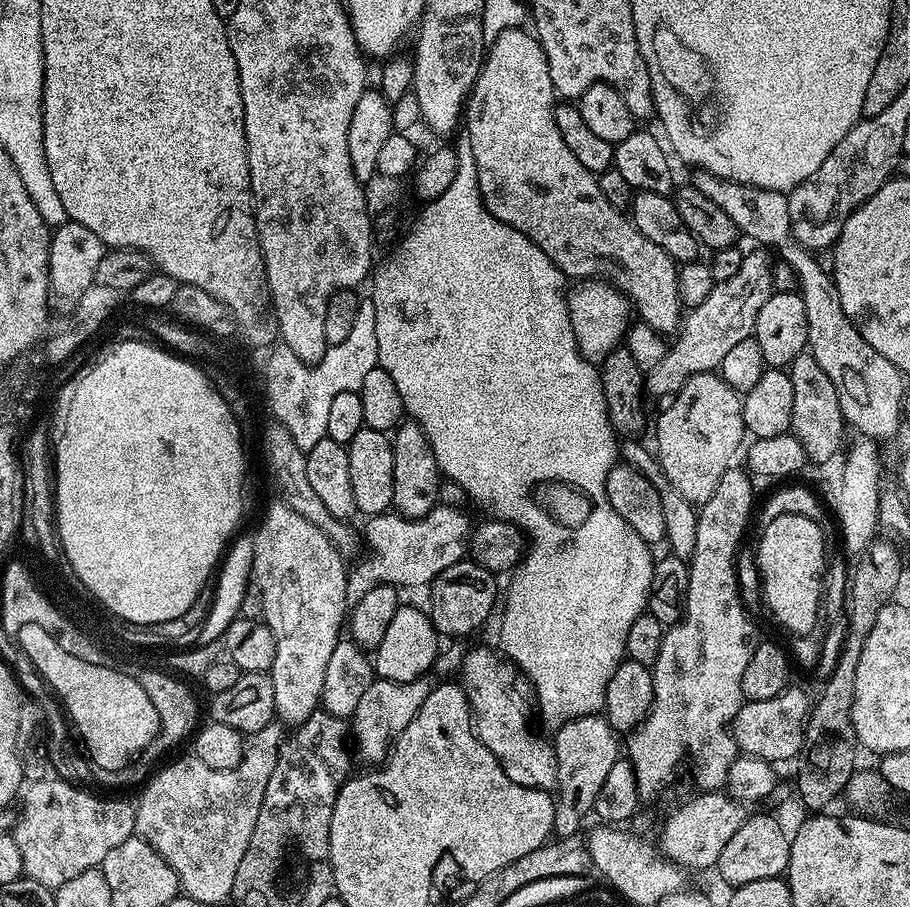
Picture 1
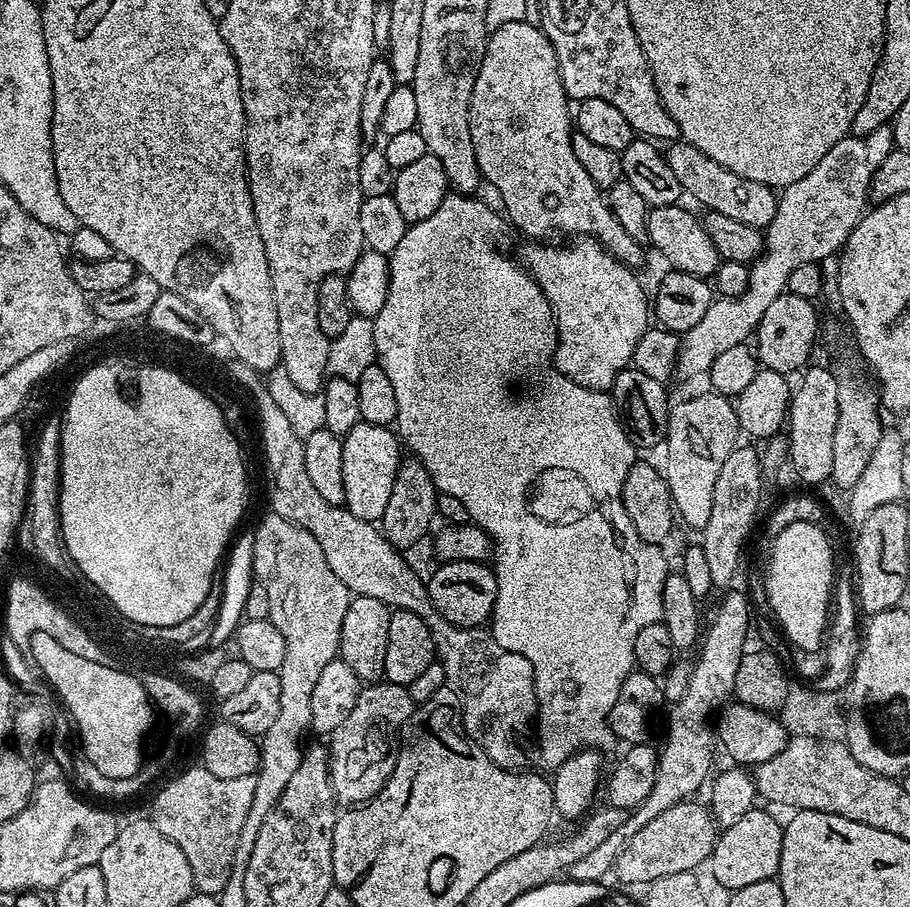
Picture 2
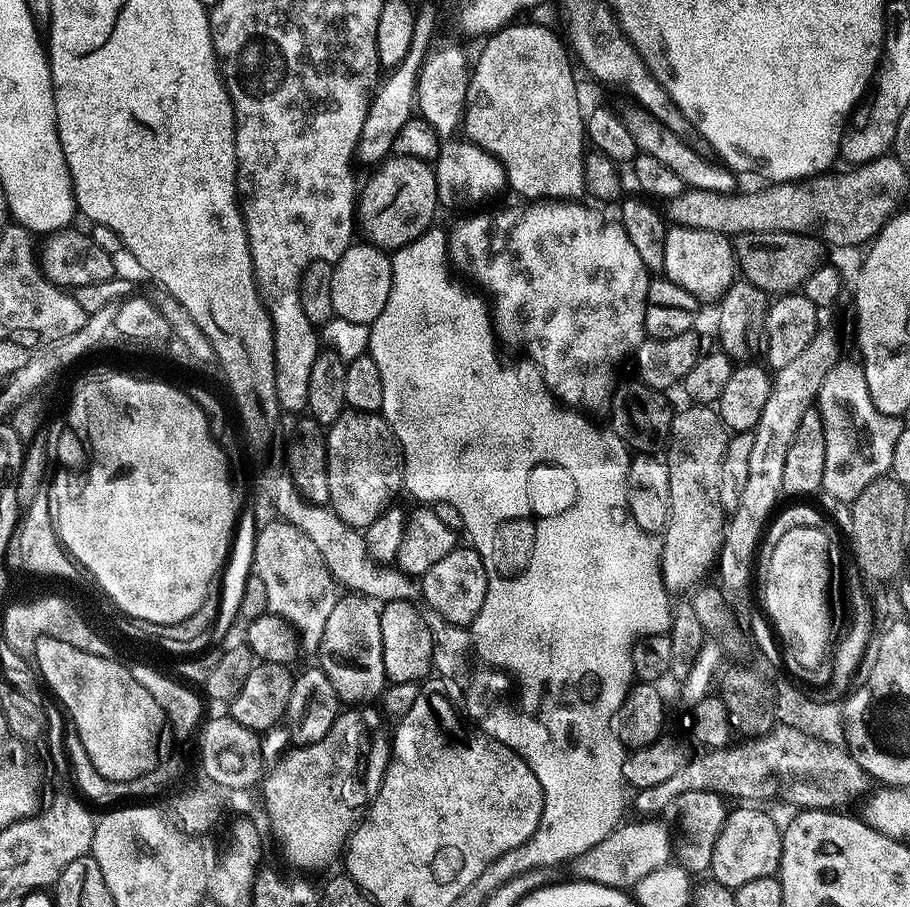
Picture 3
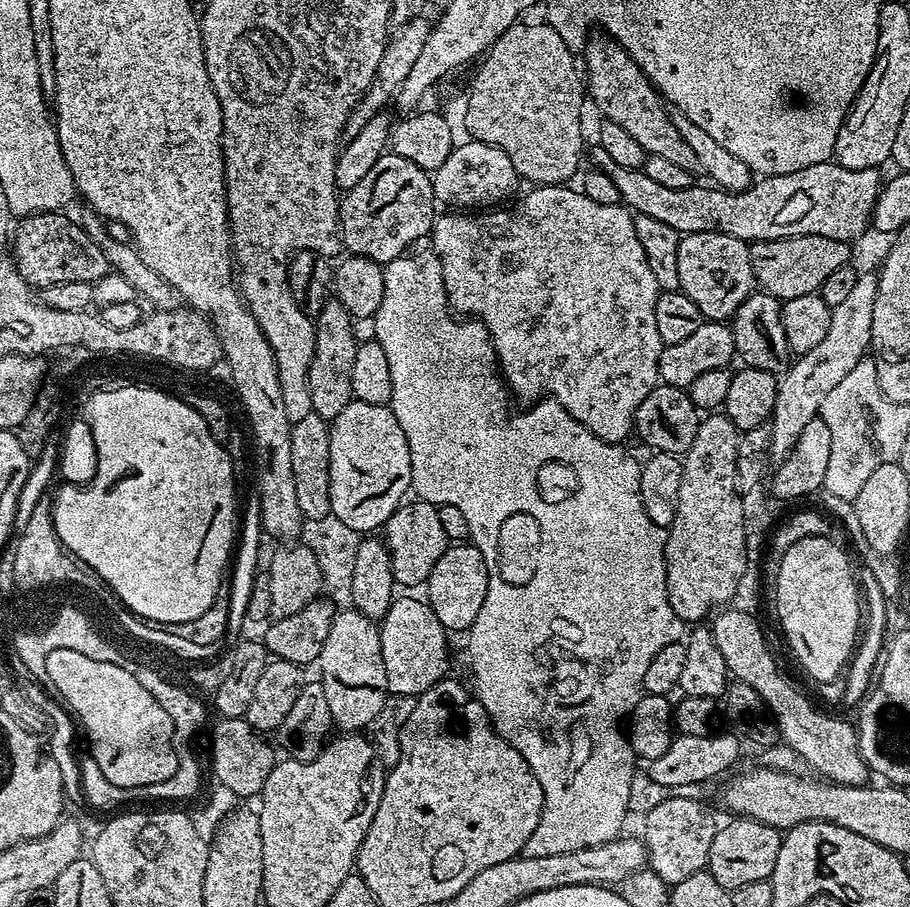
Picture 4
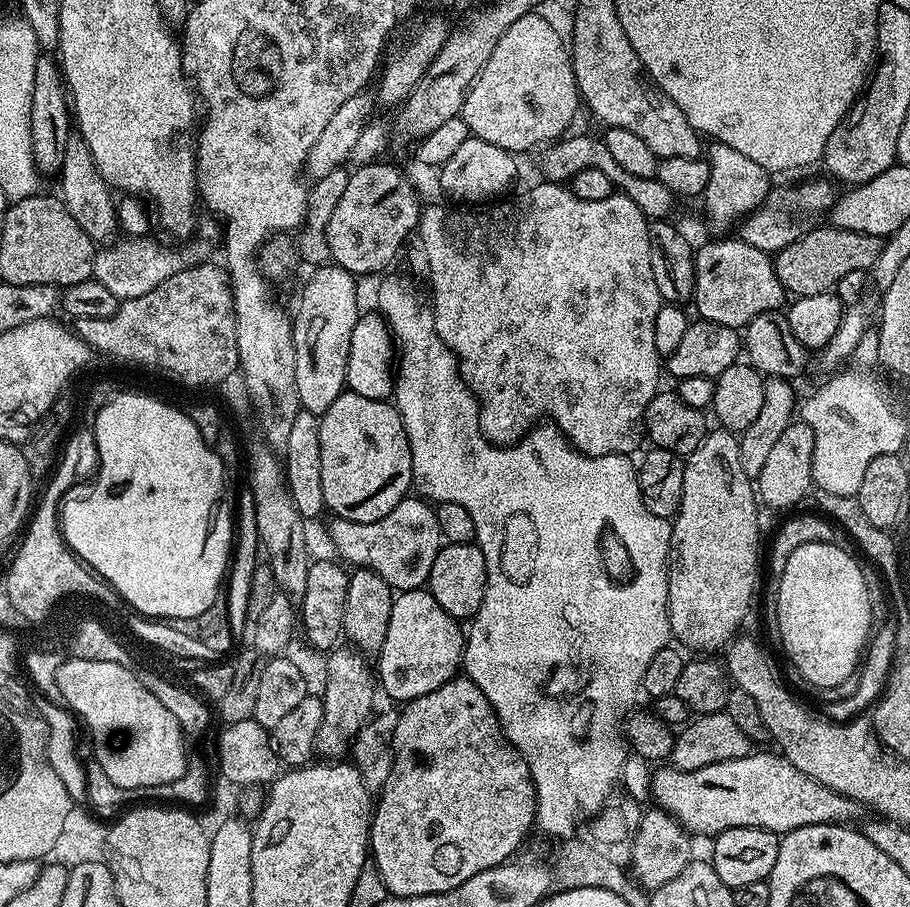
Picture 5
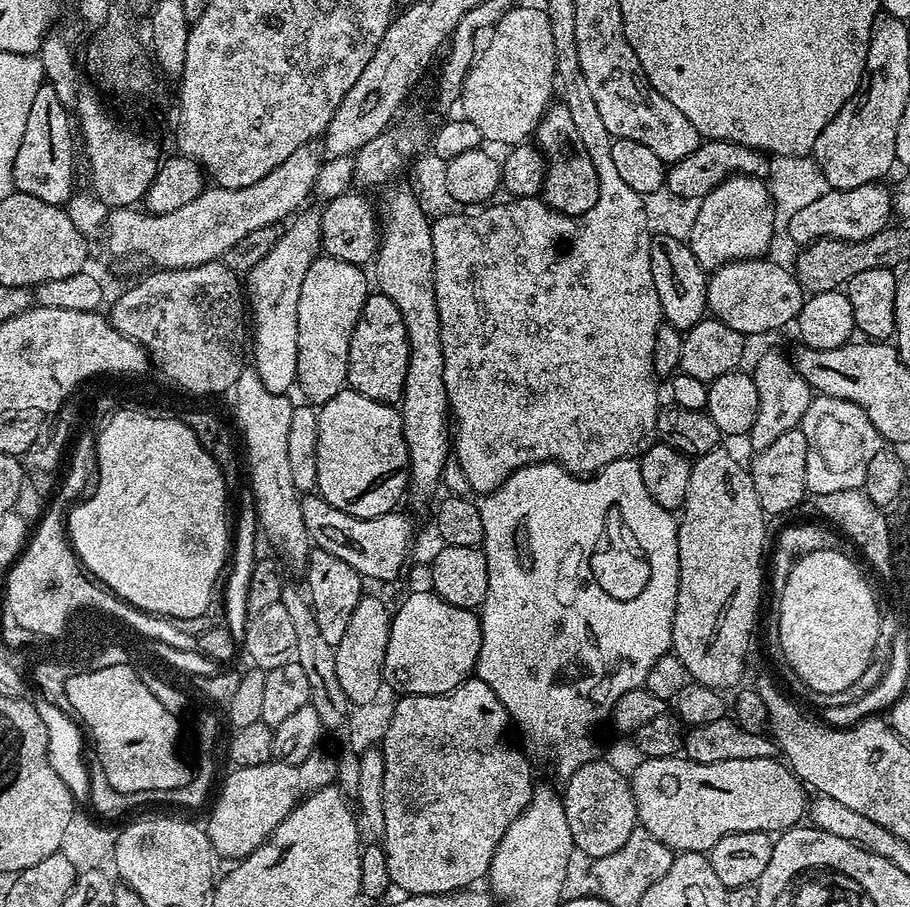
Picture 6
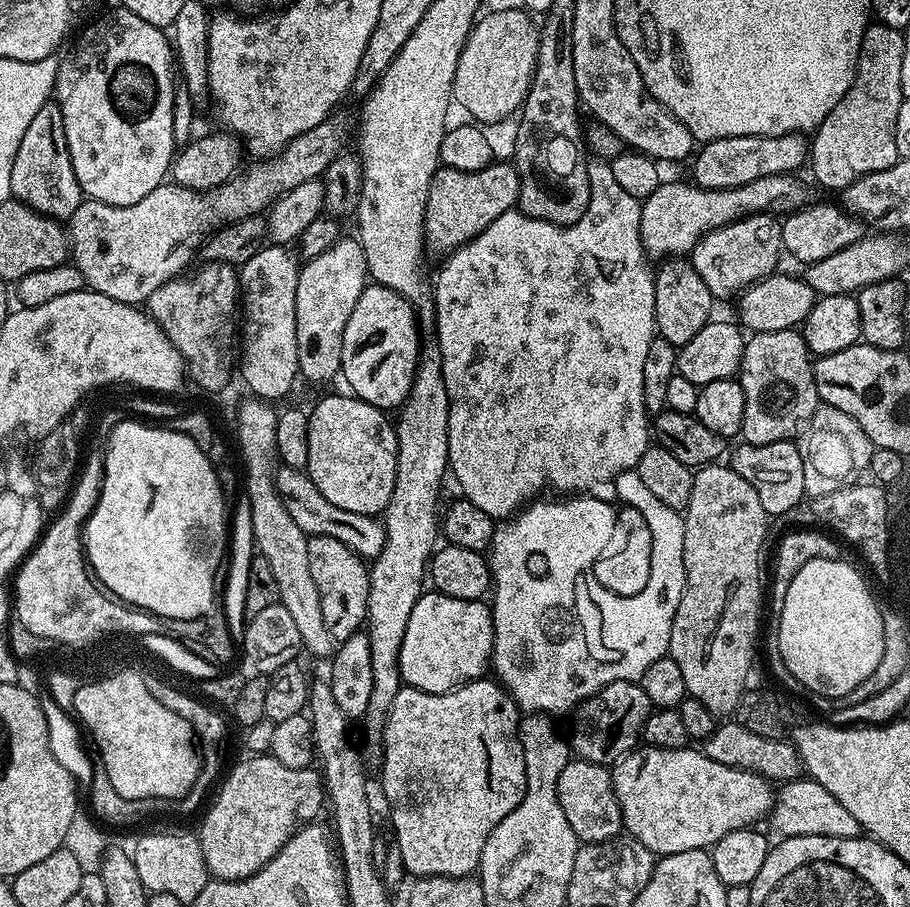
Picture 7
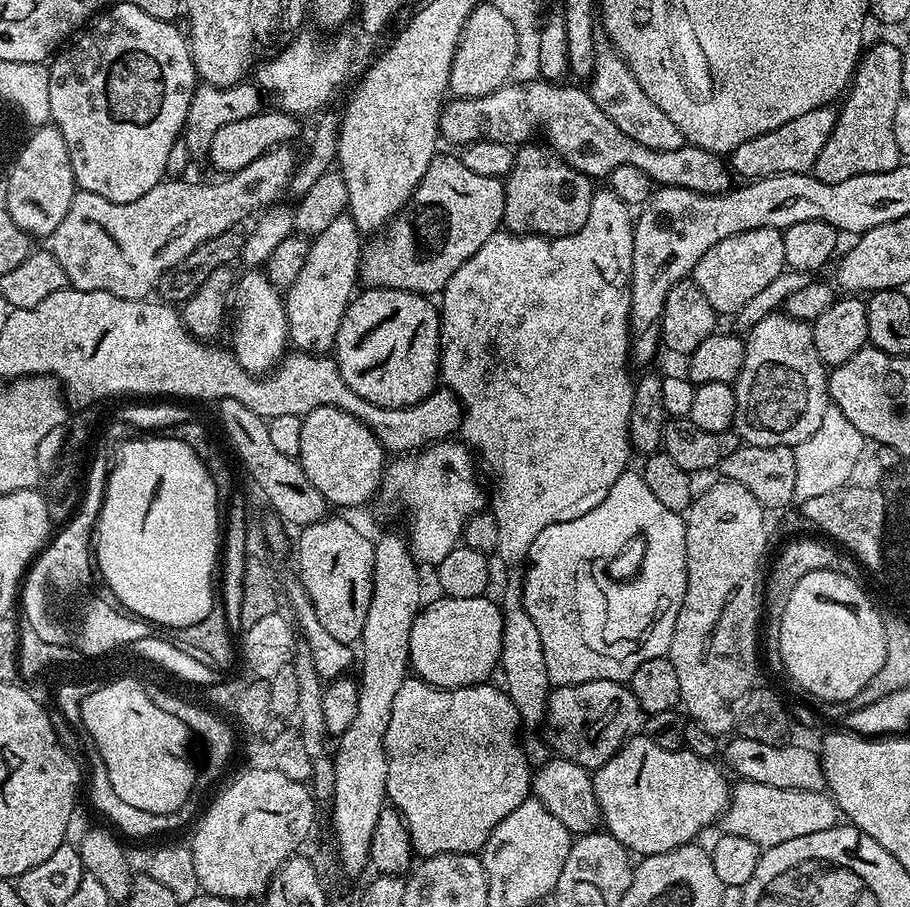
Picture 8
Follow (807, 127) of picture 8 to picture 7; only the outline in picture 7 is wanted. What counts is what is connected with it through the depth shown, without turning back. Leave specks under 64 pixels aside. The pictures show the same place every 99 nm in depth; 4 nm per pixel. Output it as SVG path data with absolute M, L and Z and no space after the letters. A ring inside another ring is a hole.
M804 134L727 136L701 143L699 148L691 157L693 160L690 180L699 188L709 188L710 190L726 190L727 188L746 186L746 182L754 182L754 178L796 174L796 171L803 164L805 167L810 160L810 140ZM699 148L700 153L698 153Z

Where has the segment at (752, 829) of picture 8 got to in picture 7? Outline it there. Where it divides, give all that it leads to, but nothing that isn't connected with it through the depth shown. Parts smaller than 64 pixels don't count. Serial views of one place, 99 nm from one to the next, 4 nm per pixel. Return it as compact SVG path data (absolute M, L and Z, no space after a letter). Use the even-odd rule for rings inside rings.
M811 778L790 780L779 785L775 793L770 821L777 837L785 836L825 836L826 838L854 838L861 835L862 829L858 818L826 790L818 781Z

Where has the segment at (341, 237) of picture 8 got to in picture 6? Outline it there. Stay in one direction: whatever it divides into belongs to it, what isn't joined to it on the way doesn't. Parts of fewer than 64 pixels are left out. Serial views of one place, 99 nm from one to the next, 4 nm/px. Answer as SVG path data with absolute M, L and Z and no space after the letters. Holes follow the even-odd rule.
M317 256L302 280L301 298L298 301L297 316L297 378L295 387L303 399L313 406L330 402L334 394L345 388L348 382L348 355L350 338L360 317L360 311L370 295L370 280L364 277L365 269L359 264L344 262L333 256Z

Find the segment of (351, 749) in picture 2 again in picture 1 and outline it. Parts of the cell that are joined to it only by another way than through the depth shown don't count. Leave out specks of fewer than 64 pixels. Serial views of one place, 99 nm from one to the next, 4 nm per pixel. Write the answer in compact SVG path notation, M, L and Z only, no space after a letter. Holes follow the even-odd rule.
M420 676L410 682L373 679L370 690L362 694L358 702L358 710L354 710L350 718L350 736L354 741L354 752L368 763L365 765L379 766L387 760L395 740L404 733L406 726L410 726L418 710L422 710L422 702L430 698L434 687L433 681L430 681L428 676Z

